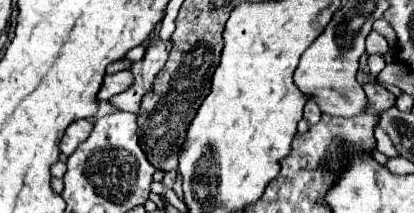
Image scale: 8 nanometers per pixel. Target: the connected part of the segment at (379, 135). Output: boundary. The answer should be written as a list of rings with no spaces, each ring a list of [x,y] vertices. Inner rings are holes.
[[[379,126],[375,128],[375,140],[377,140],[377,150],[385,156],[397,156],[397,150],[391,142],[391,138],[385,134],[385,130],[381,130]]]

